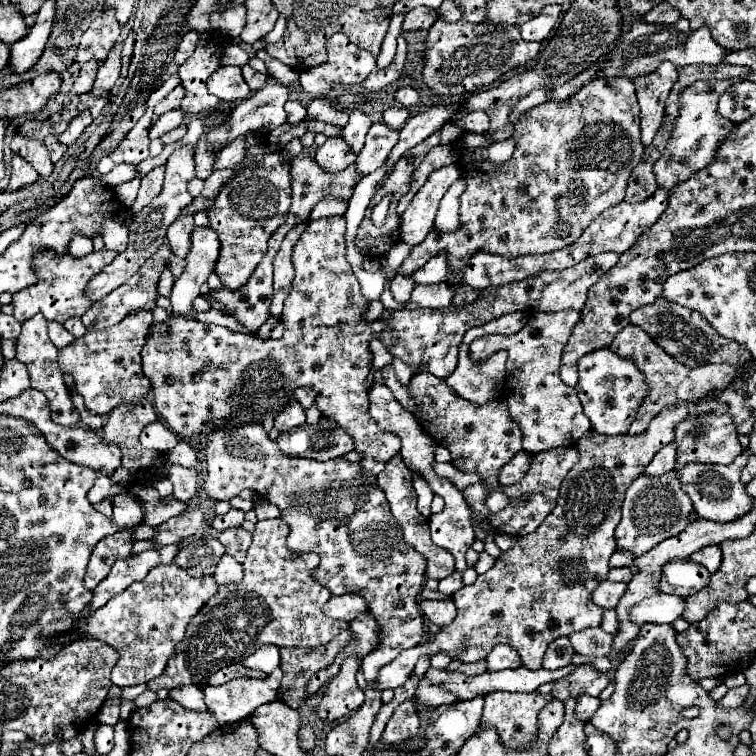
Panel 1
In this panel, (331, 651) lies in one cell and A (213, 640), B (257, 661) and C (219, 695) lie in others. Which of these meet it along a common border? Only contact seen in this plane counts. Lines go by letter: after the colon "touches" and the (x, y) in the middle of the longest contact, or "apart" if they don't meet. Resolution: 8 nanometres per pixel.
A: touches (316, 646)
B: touches (279, 656)
C: touches (280, 680)

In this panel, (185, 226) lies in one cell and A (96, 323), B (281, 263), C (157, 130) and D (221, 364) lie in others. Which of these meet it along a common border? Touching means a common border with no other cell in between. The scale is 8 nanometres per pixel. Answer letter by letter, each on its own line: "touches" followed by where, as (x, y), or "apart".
A: touches (169, 247)
B: apart
C: apart
D: apart

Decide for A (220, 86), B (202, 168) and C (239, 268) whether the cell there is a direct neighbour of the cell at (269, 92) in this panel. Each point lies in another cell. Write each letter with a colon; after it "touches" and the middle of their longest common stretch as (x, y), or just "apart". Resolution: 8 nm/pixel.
A: touches (242, 100)
B: touches (206, 146)
C: touches (250, 131)

